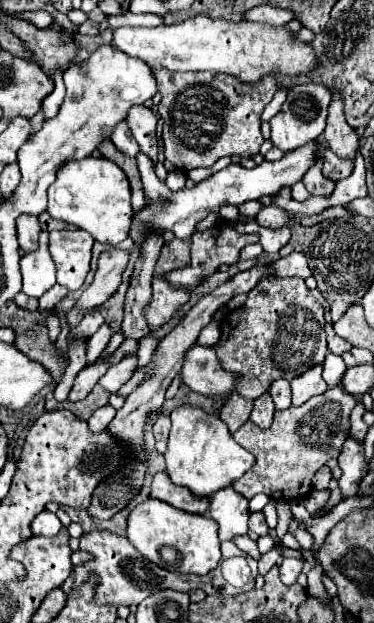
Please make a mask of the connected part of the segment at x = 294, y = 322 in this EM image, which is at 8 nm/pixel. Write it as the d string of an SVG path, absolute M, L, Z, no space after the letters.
M263 277L255 289L247 293L243 307L221 319L221 337L215 349L219 363L227 371L239 373L243 379L237 393L255 401L277 379L295 379L327 355L323 307L313 299L307 285L299 277Z

